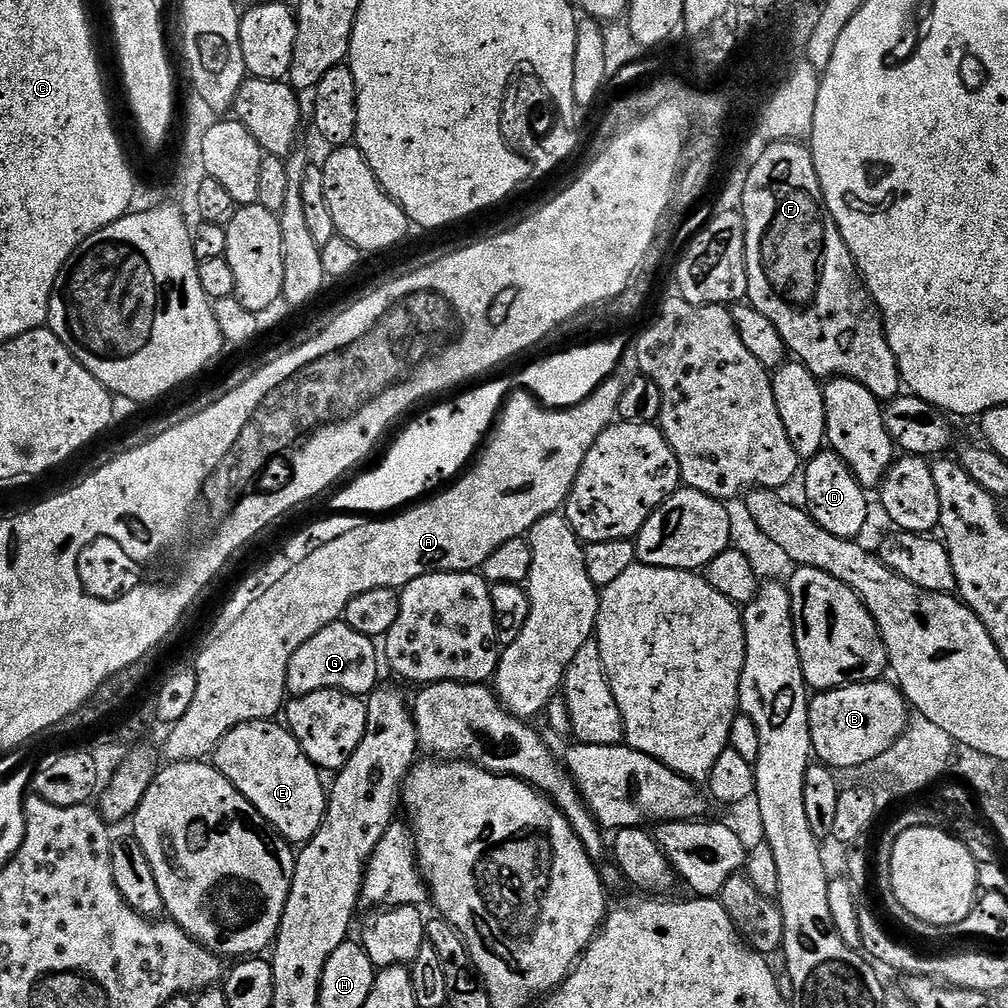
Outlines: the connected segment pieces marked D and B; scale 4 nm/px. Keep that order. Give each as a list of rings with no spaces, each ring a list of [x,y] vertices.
[[[831,450],[820,452],[803,465],[802,480],[803,476],[804,496],[808,499],[806,511],[812,515],[814,522],[838,538],[856,540],[868,524],[869,493],[860,485],[858,478],[854,478],[844,459]]]
[[[883,679],[817,691],[808,702],[808,725],[815,759],[833,770],[848,767],[864,768],[871,765],[872,761],[885,754],[907,730],[909,717],[910,705],[905,700],[903,692],[899,687],[885,684]]]

